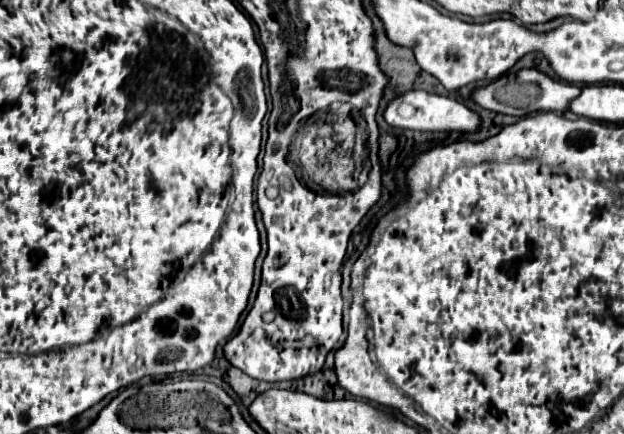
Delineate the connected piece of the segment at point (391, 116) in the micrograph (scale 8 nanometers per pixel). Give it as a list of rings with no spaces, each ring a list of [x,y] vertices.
[[[408,91],[406,95],[396,97],[384,113],[384,119],[392,127],[400,129],[412,129],[412,131],[462,131],[462,133],[474,133],[480,129],[482,119],[478,113],[468,109],[466,105],[442,97],[442,95],[432,95],[426,91]]]

